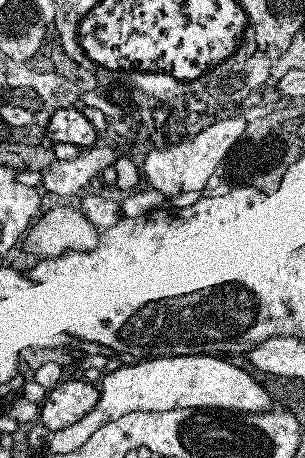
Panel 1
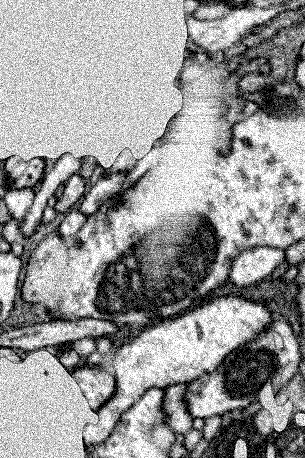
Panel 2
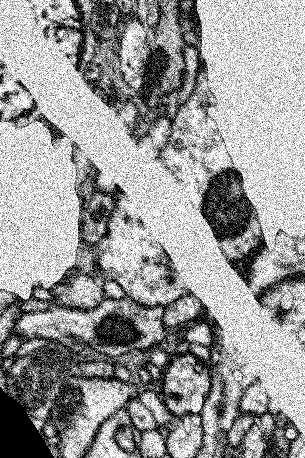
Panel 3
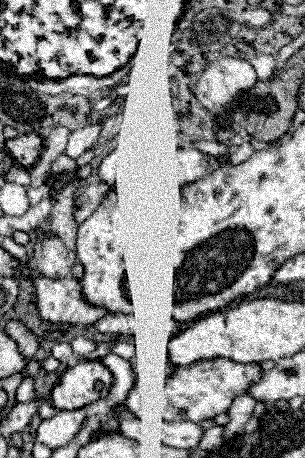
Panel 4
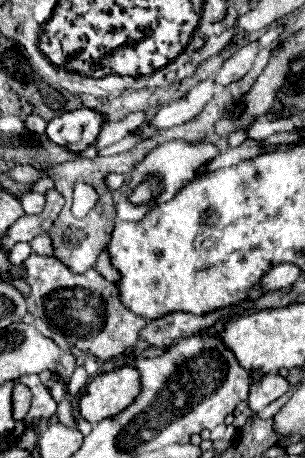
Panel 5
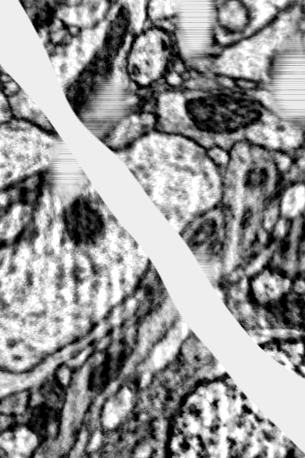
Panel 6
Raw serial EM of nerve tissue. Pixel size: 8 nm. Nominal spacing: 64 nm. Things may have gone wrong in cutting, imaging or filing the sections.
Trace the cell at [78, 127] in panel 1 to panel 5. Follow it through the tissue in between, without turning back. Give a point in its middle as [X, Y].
[74, 131]

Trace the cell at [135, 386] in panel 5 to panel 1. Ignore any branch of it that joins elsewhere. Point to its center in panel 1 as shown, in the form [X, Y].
[68, 403]

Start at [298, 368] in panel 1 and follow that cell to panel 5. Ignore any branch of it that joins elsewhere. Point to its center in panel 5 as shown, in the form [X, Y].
[281, 277]

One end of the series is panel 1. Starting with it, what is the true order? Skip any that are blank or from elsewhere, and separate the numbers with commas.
1, 2, 4, 3, 6, 5

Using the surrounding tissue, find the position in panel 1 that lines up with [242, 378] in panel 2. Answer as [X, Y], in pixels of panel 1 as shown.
[205, 436]

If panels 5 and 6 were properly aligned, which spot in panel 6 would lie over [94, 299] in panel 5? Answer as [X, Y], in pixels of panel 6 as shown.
[210, 130]

